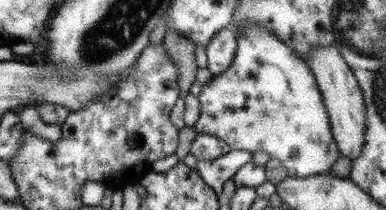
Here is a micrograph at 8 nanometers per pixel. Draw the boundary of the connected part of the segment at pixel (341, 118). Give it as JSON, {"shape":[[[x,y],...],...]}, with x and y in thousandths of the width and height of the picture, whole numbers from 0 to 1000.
{"shape":[[[863,214],[847,219],[847,229],[821,219],[821,229],[798,243],[795,305],[813,352],[824,429],[837,457],[860,643],[881,743],[902,743],[909,771],[917,776],[943,705],[948,610],[948,505],[927,381],[902,319],[883,248]]]}

